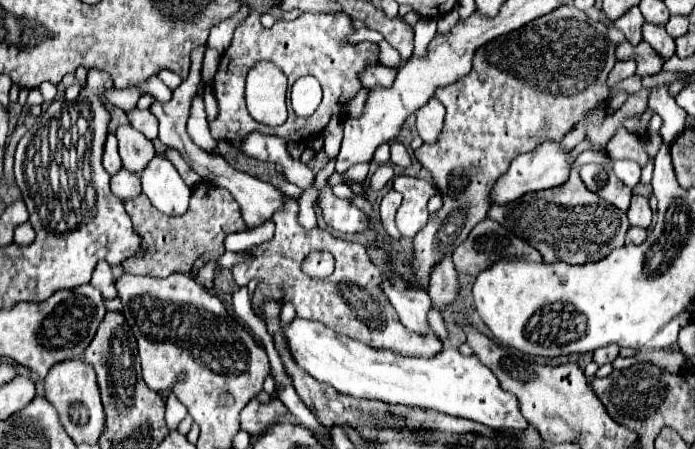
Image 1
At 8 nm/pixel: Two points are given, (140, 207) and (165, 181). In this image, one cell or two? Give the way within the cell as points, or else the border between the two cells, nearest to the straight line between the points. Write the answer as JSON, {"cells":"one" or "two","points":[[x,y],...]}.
{"cells":"two","points":[[143,193],[145,196],[148,196],[152,205],[164,215],[180,216],[189,207]]}

